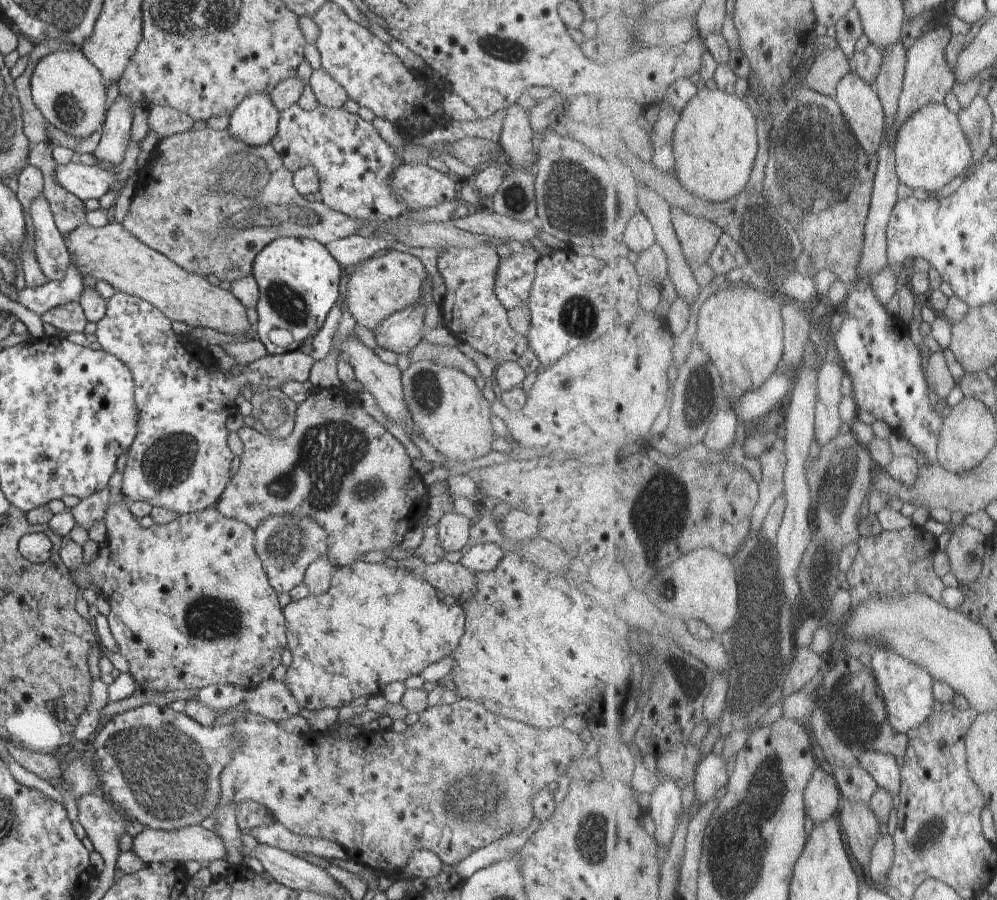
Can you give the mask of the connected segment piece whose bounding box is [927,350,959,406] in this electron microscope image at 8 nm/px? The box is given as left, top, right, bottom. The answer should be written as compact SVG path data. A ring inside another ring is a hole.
M944 350L932 353L927 375L929 376L932 390L940 397L940 406L943 406L946 398L956 390L959 383L959 380L956 380L956 376L950 370L950 364L948 364L948 358L946 358Z

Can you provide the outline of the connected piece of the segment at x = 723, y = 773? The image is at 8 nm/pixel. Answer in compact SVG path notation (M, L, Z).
M711 753L700 765L697 779L694 782L696 798L701 804L706 804L718 796L718 792L729 786L731 781L728 759Z

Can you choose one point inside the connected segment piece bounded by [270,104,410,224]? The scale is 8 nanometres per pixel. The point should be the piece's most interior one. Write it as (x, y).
(354, 164)

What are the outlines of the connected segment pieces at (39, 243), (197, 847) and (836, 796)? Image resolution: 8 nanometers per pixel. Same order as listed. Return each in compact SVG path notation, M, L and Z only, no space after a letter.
M40 195L32 203L30 214L35 230L35 255L49 281L61 281L71 263L63 234L55 225L47 200Z
M190 825L188 828L176 831L160 831L139 827L138 833L132 837L131 850L143 860L146 866L150 863L160 863L174 867L182 865L187 860L197 860L202 865L207 866L212 860L224 859L226 856L226 848L222 838L218 838L214 832L201 825Z
M820 767L807 788L807 809L815 823L838 814L842 798L845 797L837 776Z

